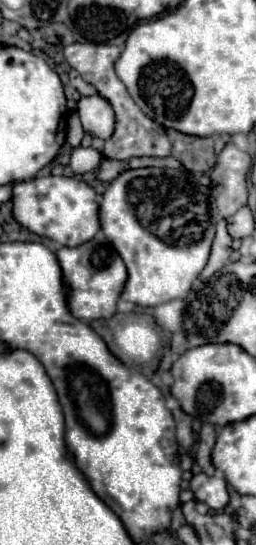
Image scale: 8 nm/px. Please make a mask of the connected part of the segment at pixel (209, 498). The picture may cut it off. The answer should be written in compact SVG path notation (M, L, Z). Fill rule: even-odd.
M198 473L190 481L190 489L194 491L196 501L206 503L212 511L222 511L230 501L226 479L222 475L208 477L206 473Z

